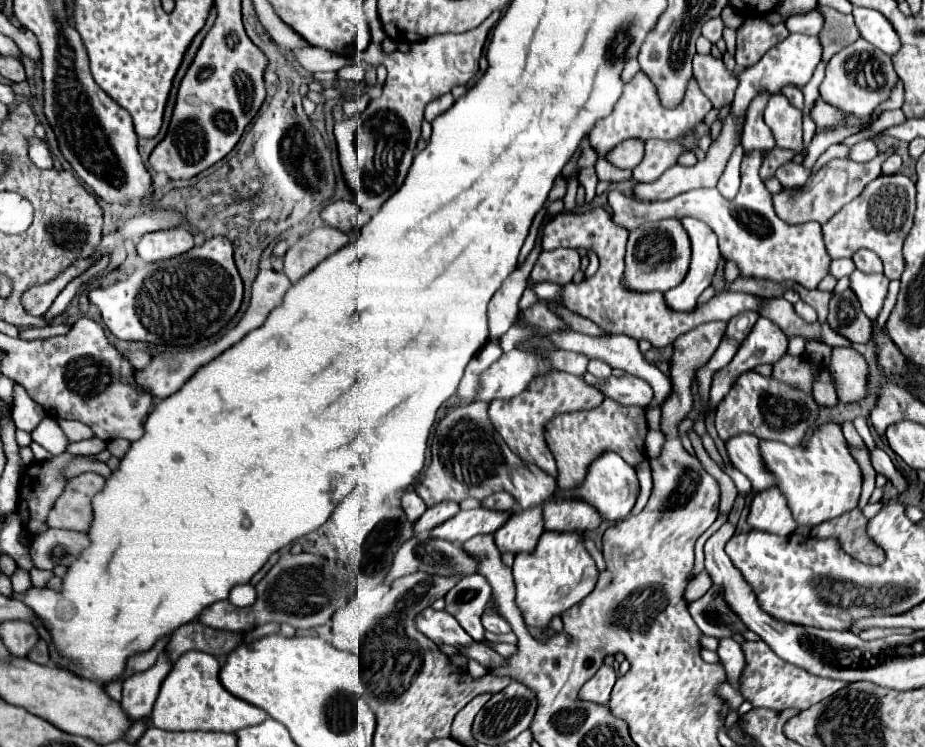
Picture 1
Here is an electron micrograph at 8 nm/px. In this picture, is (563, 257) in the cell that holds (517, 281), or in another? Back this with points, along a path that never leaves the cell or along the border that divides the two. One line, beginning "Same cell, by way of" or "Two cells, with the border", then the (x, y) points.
Two cells, with the border (519, 311), (518, 304), (526, 289), (528, 276), (530, 276), (532, 268), (543, 251)

